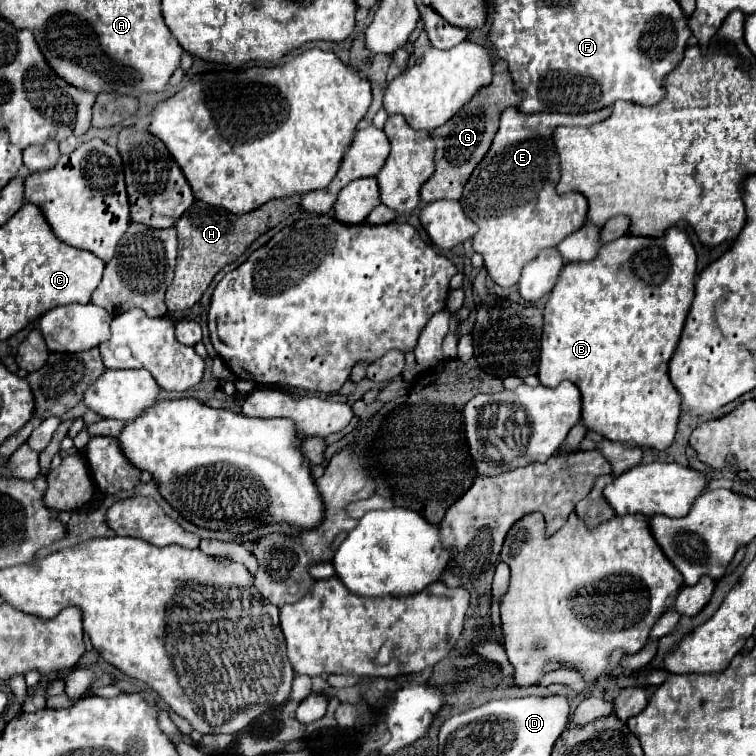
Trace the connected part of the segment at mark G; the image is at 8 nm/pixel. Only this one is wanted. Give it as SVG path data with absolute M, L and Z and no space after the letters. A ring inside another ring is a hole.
M502 63L494 65L492 83L482 87L452 119L448 119L442 127L438 127L436 131L430 133L436 143L436 155L434 155L436 171L420 189L420 197L424 203L432 203L438 199L460 199L462 187L466 185L470 173L482 161L482 157L488 153L488 149L492 145L492 139L498 131L502 111L516 105L518 101L520 101L520 97L514 93L512 77L510 77L506 65L502 65Z

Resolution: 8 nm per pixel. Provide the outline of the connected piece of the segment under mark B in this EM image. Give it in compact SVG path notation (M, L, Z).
M672 227L664 237L620 237L600 247L592 261L566 263L544 307L538 379L544 387L572 381L582 393L582 423L608 441L666 449L676 433L680 395L668 379L668 361L680 339L694 299L696 251L684 231Z

